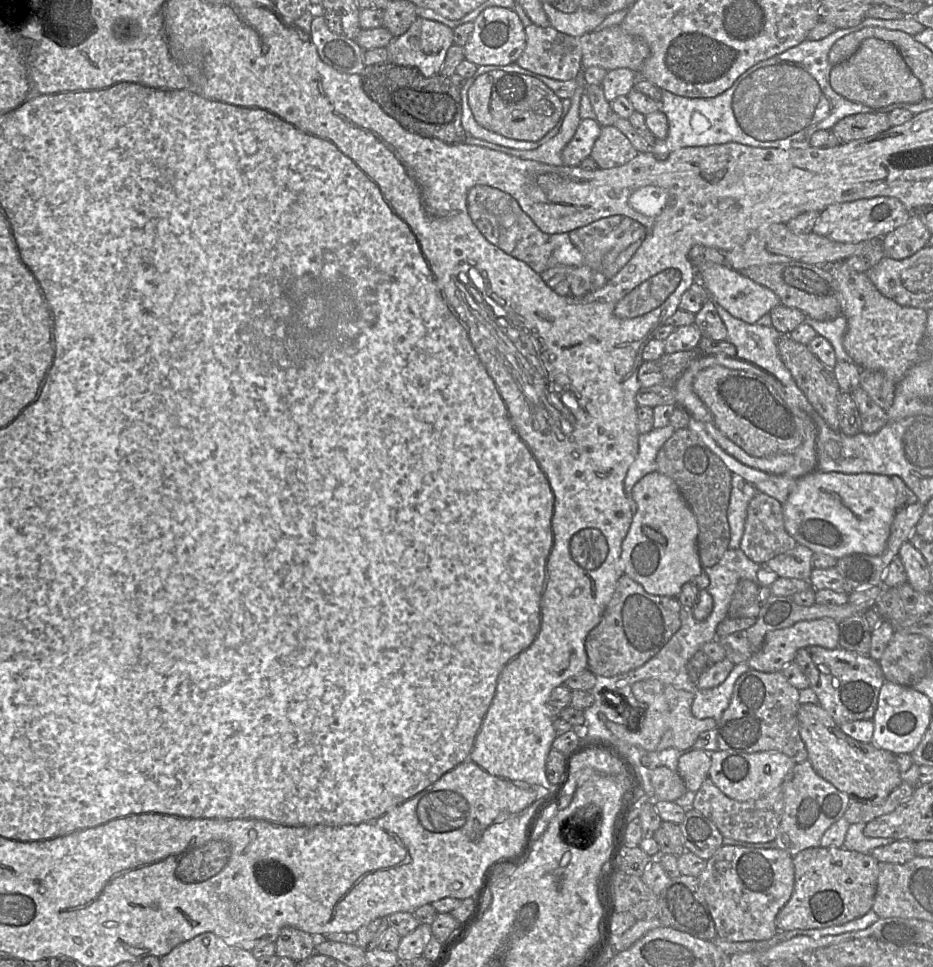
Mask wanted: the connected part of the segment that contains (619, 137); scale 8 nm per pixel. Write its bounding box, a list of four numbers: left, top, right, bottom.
[591,126,639,169]

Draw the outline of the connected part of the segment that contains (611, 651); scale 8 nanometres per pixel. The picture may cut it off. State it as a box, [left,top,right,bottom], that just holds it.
[587,574,681,677]

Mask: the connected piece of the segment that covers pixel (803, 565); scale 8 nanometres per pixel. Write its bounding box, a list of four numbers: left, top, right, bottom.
[762,544,814,580]

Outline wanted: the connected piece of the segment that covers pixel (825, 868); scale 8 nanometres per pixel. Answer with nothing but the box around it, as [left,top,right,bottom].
[775,847,878,931]

